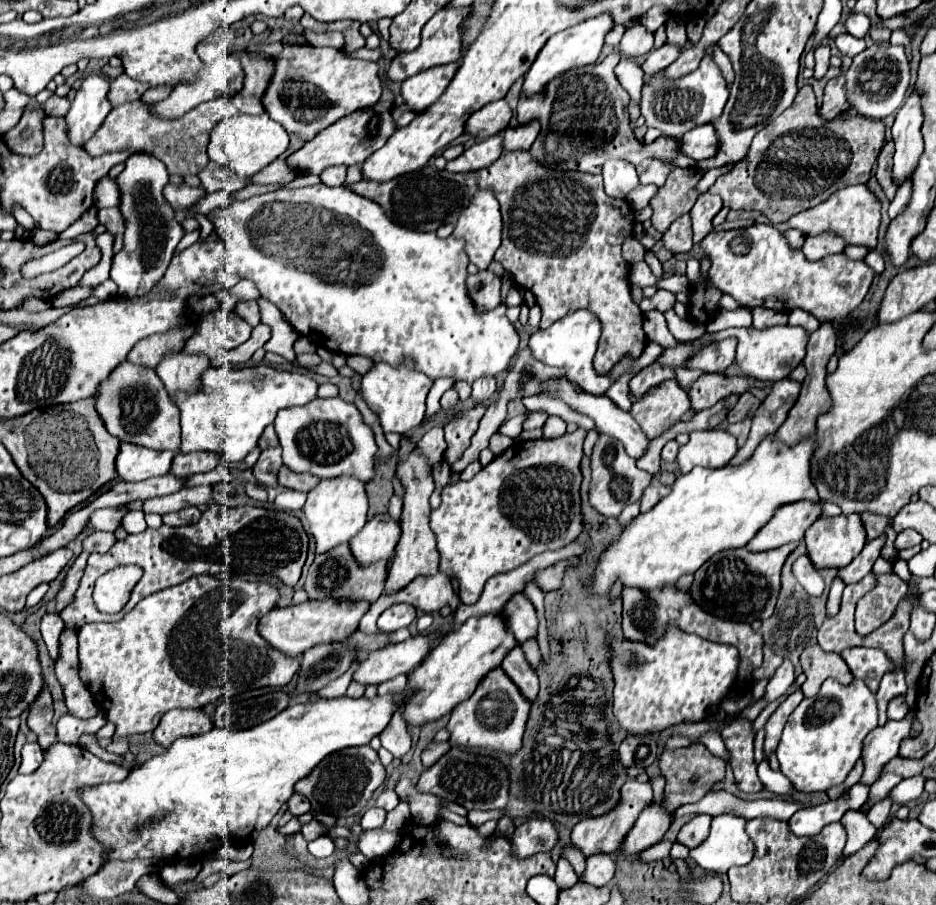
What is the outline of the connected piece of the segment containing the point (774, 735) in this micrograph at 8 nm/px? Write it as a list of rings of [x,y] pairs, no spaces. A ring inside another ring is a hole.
[[[800,691],[792,693],[792,695],[776,709],[776,713],[768,719],[768,723],[766,723],[766,741],[764,741],[764,751],[766,751],[766,755],[770,755],[770,753],[776,751],[776,745],[778,745],[778,741],[780,741],[780,735],[782,735],[782,729],[784,729],[784,725],[786,725],[786,719],[788,719],[788,715],[798,707],[798,703],[800,703],[802,699],[804,699],[804,695],[802,695]]]

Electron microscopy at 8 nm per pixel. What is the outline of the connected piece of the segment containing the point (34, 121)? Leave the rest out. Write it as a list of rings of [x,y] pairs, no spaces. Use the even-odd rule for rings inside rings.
[[[30,103],[24,109],[24,115],[18,123],[16,129],[12,129],[8,135],[4,135],[4,143],[12,153],[18,155],[38,155],[44,147],[42,139],[42,121],[44,121],[44,111],[36,109],[34,103]]]

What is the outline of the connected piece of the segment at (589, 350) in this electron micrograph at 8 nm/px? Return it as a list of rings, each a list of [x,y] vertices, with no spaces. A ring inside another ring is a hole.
[[[576,311],[576,313],[566,315],[564,319],[556,321],[552,327],[548,327],[548,331],[536,331],[530,337],[528,345],[538,361],[542,361],[544,365],[550,365],[550,367],[562,367],[566,371],[568,379],[576,381],[586,393],[604,395],[606,389],[612,385],[612,377],[616,381],[620,375],[624,375],[634,365],[634,361],[624,357],[610,375],[596,375],[596,371],[592,367],[592,359],[596,353],[598,337],[600,337],[600,321],[596,319],[596,315],[592,315],[588,311]]]

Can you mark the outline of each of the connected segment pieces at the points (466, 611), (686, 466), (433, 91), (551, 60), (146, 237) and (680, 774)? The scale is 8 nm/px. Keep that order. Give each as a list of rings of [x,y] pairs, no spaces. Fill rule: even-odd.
[[[570,543],[570,545],[566,545],[566,547],[558,549],[558,551],[540,553],[540,555],[536,555],[536,557],[532,557],[528,563],[524,563],[522,567],[512,569],[512,571],[508,571],[508,573],[502,573],[502,575],[496,575],[496,577],[488,579],[488,583],[486,583],[486,587],[484,587],[480,599],[478,599],[474,605],[460,605],[460,607],[458,607],[458,611],[454,613],[456,625],[462,625],[468,617],[482,617],[482,615],[488,615],[488,613],[498,613],[498,611],[502,611],[504,605],[508,603],[508,599],[512,599],[516,593],[524,593],[524,587],[526,587],[528,583],[534,583],[534,577],[536,577],[538,571],[542,571],[542,569],[546,569],[546,567],[558,563],[558,561],[564,561],[564,559],[570,559],[570,557],[580,557],[584,551],[586,551],[586,547],[584,547],[582,543]]]
[[[692,431],[690,441],[680,447],[678,467],[682,473],[690,473],[694,467],[722,467],[738,453],[736,439],[724,431]]]
[[[450,63],[450,65],[438,65],[432,69],[426,69],[418,75],[412,75],[402,83],[402,97],[404,101],[414,107],[416,111],[424,111],[430,107],[450,85],[454,79],[454,73],[460,65]]]
[[[602,13],[598,17],[586,19],[586,21],[578,23],[578,25],[574,25],[574,27],[568,27],[568,29],[552,35],[552,39],[548,39],[548,43],[538,53],[538,57],[536,57],[534,65],[530,67],[530,71],[524,75],[522,91],[526,95],[540,93],[540,91],[544,91],[544,87],[548,85],[548,81],[552,81],[556,75],[562,75],[564,71],[568,71],[572,67],[582,67],[582,65],[596,63],[596,59],[598,59],[598,55],[602,51],[604,39],[612,31],[612,27],[614,27],[612,15],[610,13]]]
[[[134,155],[132,159],[126,161],[126,169],[118,175],[118,185],[120,185],[120,211],[124,215],[124,219],[128,219],[126,223],[126,231],[124,231],[124,249],[120,253],[114,255],[114,263],[112,263],[112,271],[110,277],[112,281],[118,285],[118,295],[126,297],[126,299],[136,299],[142,295],[148,295],[156,283],[162,279],[162,275],[166,273],[170,259],[174,255],[174,249],[178,245],[178,241],[184,237],[182,227],[174,221],[174,211],[172,207],[166,203],[162,189],[168,183],[168,171],[164,167],[164,163],[160,159],[156,159],[154,155]]]
[[[690,745],[686,749],[662,751],[660,769],[662,769],[662,775],[666,777],[666,789],[664,789],[666,807],[668,809],[678,809],[680,805],[700,801],[714,787],[714,783],[724,781],[726,763],[722,759],[714,757],[704,745]]]

